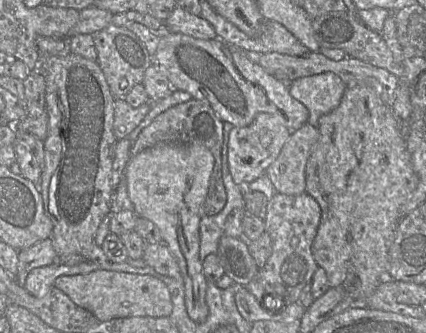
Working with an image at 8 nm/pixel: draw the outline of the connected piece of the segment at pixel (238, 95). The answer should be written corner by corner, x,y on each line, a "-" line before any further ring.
164,30
153,60
164,70
173,89
207,100
223,122
235,127
249,126
259,113
281,117
291,131
308,123
309,111
291,96
288,83
250,61
242,49
232,48
218,38
202,40

